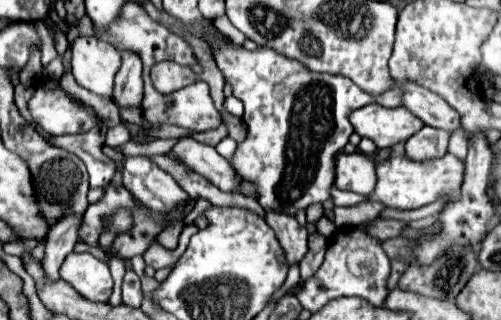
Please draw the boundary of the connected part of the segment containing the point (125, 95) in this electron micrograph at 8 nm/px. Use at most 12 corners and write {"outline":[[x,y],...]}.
{"outline":[[122,52],[112,100],[120,108],[142,108],[142,62]]}

